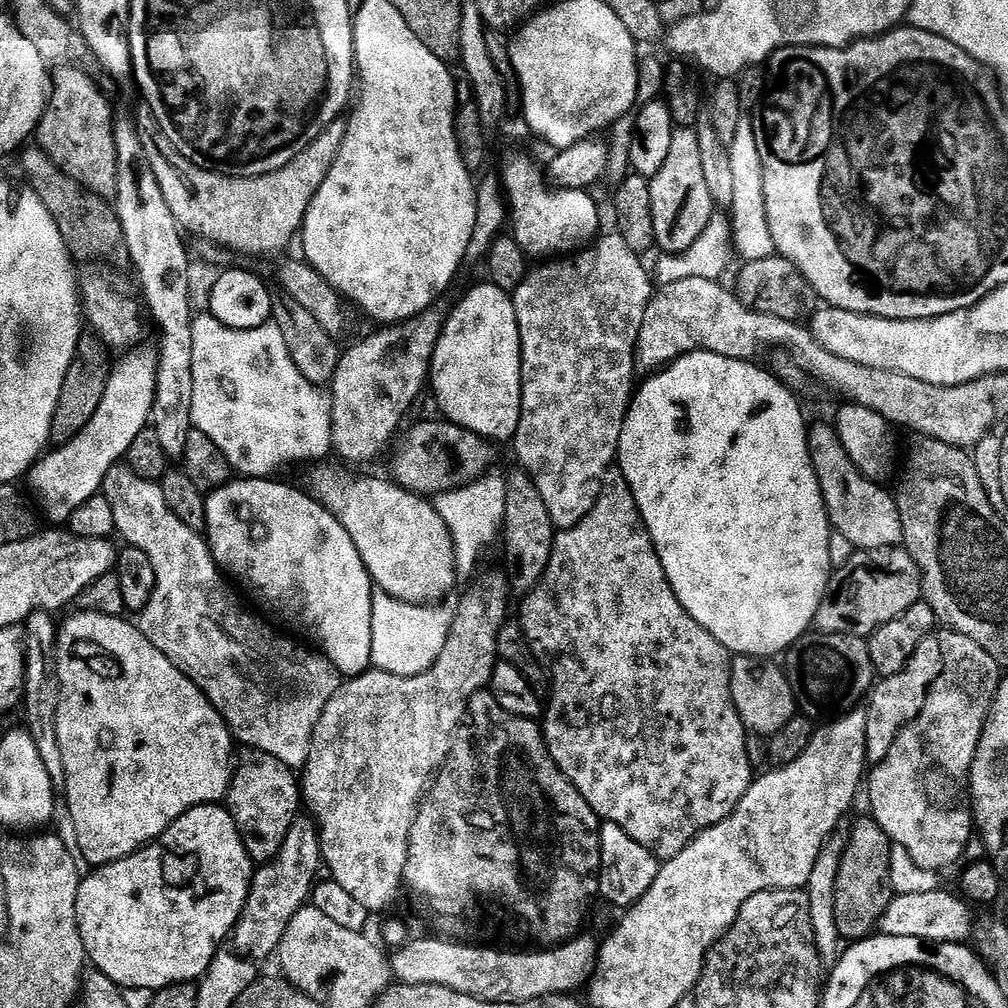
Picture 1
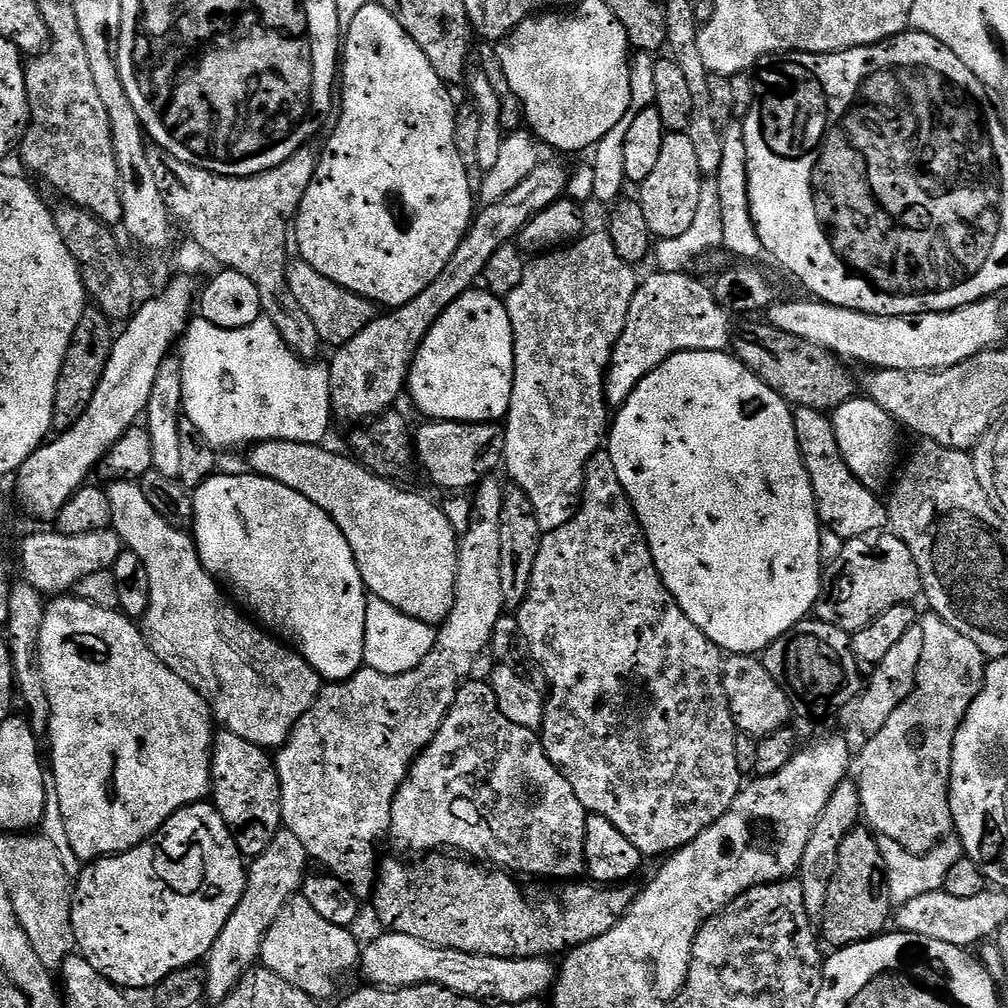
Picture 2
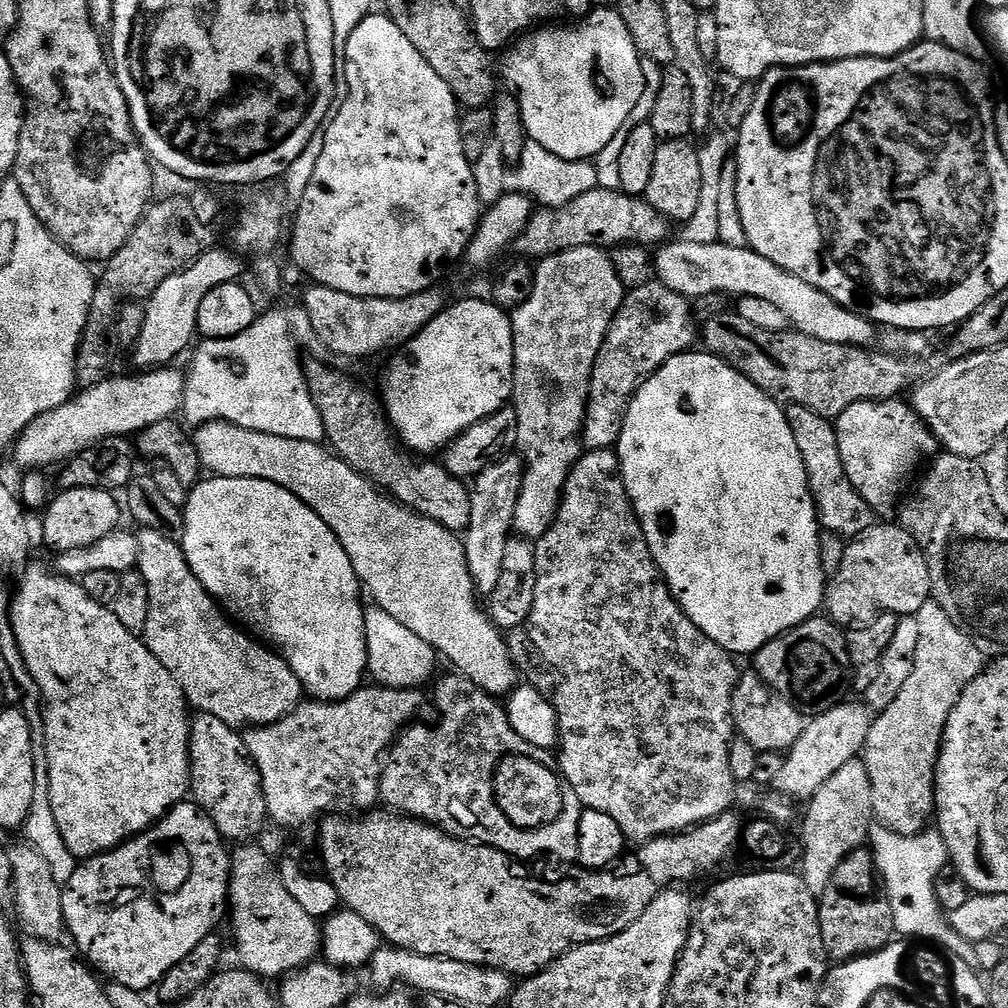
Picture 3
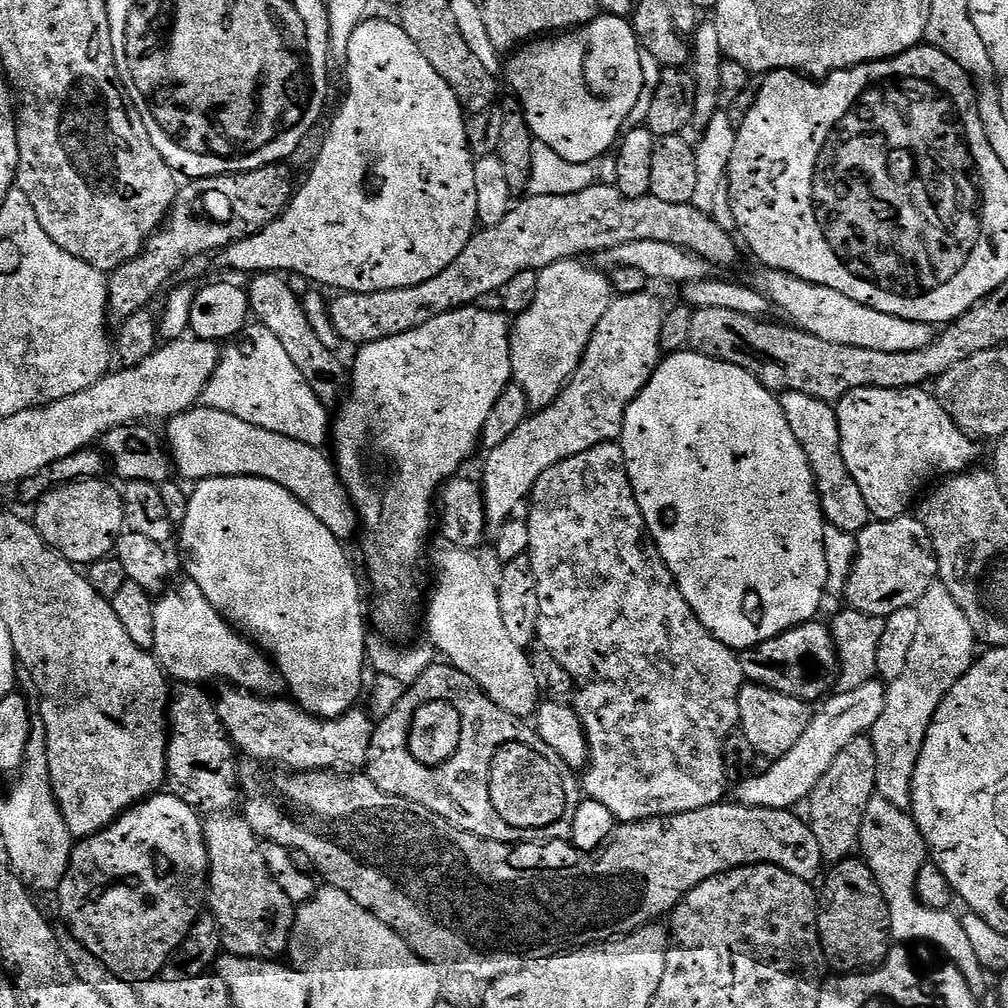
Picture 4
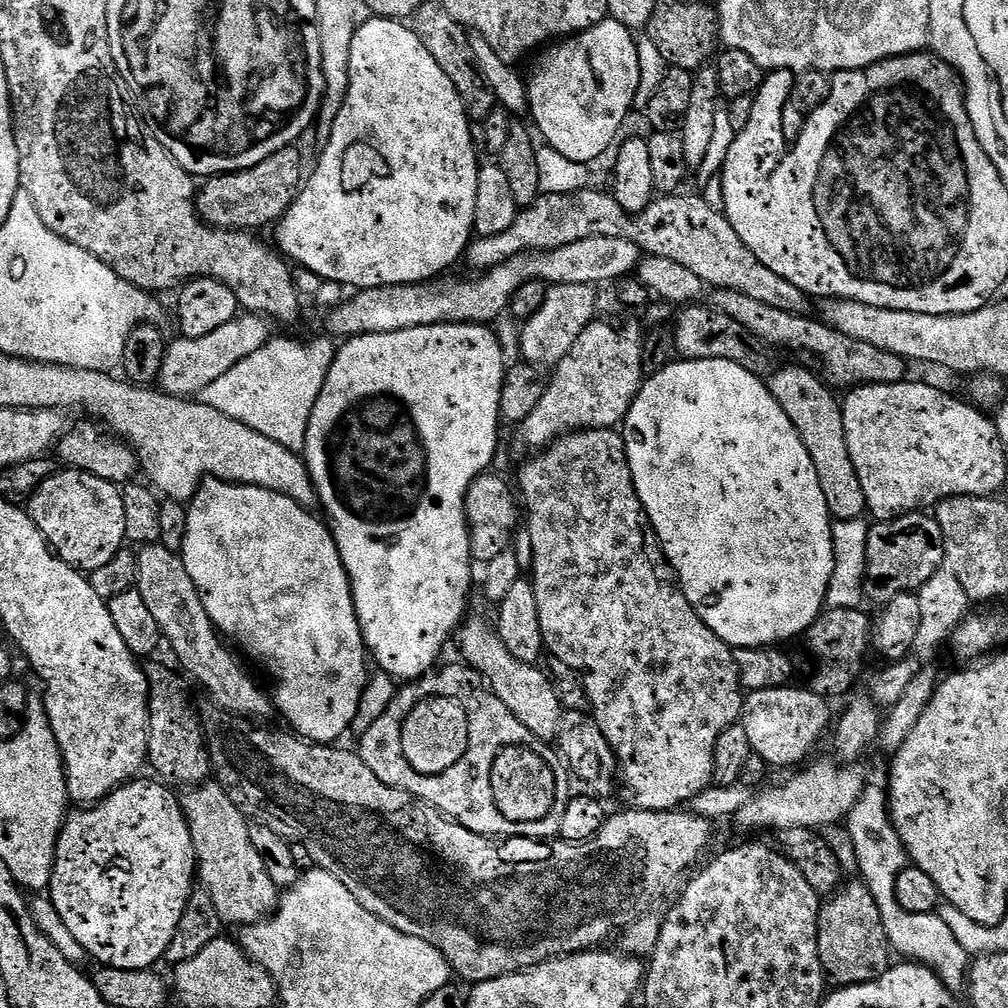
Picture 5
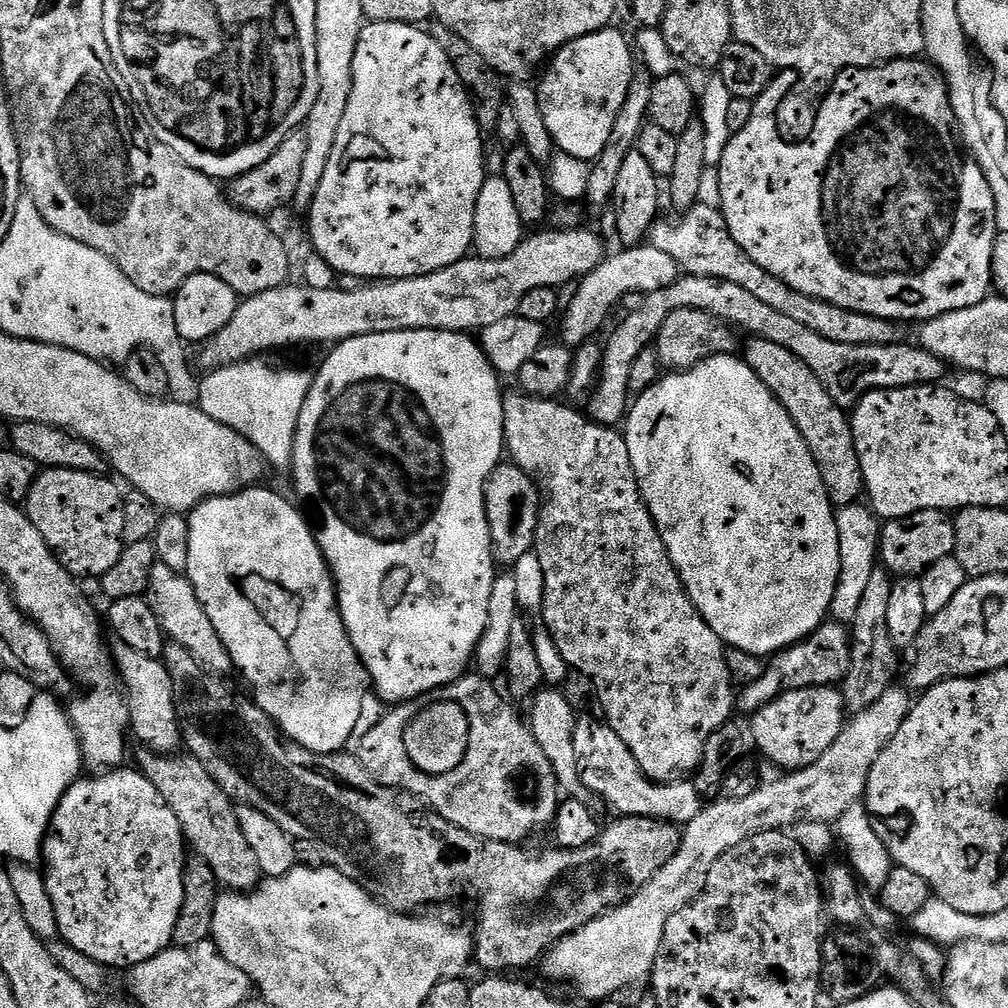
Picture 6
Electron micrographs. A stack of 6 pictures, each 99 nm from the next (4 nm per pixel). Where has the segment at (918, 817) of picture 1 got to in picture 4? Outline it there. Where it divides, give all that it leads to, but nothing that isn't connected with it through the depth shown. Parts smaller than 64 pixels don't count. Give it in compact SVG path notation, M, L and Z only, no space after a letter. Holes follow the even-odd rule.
M932 584L915 608L918 610L918 631L906 661L906 670L902 670L902 678L887 685L886 710L882 710L870 733L874 754L878 758L876 791L886 798L886 802L903 809L912 802L914 770L918 766L918 754L922 754L922 742L930 730L930 722L946 694L954 690L978 656L974 626L970 626L966 614L962 614L962 606L954 602L944 584Z

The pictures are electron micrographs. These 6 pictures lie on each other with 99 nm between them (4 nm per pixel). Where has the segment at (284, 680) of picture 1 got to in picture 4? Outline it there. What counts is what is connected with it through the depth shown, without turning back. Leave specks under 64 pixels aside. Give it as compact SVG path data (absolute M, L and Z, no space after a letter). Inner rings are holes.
M185 579L184 585L177 592L165 591L153 603L154 610L154 646L151 651L161 668L173 681L180 684L207 685L207 680L225 680L225 685L241 688L244 692L254 692L265 698L280 698L285 695L286 685L282 674L272 663L271 659L251 640L237 632L224 617L206 602L206 594L198 590L194 581Z

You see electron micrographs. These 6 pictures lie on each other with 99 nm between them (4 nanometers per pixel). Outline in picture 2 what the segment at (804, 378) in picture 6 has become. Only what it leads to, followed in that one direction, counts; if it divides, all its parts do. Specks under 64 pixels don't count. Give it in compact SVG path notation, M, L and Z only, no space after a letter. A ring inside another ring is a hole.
M797 407L792 417L798 450L802 454L806 474L810 474L821 525L846 542L859 536L868 536L872 532L885 531L889 527L885 501L877 493L862 486L862 482L854 478L850 466L846 466L846 458L842 458L842 450L838 450L838 438L834 434L831 419L823 412L802 407Z

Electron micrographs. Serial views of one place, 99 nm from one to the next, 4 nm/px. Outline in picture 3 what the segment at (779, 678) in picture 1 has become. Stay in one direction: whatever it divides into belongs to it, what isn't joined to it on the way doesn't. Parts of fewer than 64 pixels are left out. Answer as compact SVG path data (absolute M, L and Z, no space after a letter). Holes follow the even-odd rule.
M749 674L741 675L736 681L732 695L732 722L738 735L746 738L756 752L784 754L796 745L798 738L802 738L806 716L791 700L779 696L761 676Z

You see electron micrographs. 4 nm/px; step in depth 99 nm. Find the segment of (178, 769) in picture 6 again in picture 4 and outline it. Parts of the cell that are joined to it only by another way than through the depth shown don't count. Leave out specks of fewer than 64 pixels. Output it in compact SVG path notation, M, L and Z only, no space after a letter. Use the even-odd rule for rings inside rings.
M212 814L203 821L204 841L208 851L208 894L207 907L216 917L220 931L220 946L227 955L245 956L251 960L276 958L287 949L288 937L292 931L294 919L294 902L282 894L278 882L270 878L266 870L266 861L262 858L261 841L256 831L240 814Z

